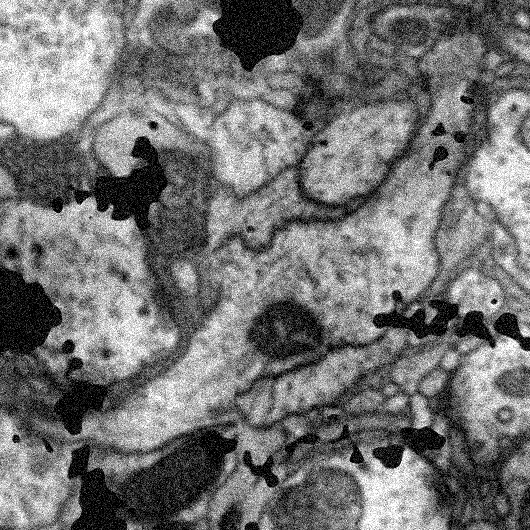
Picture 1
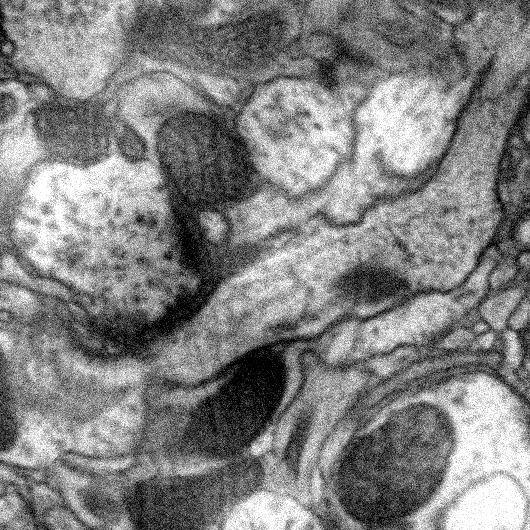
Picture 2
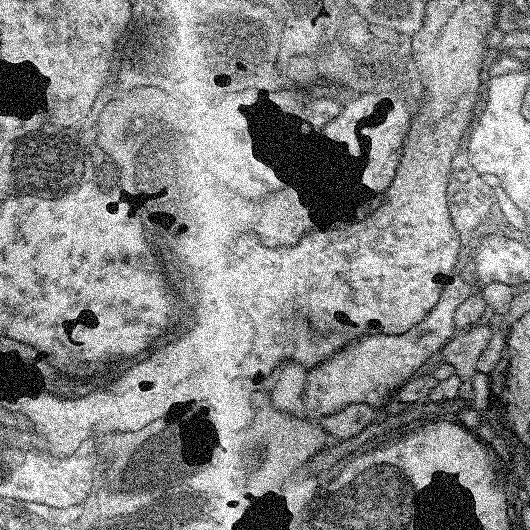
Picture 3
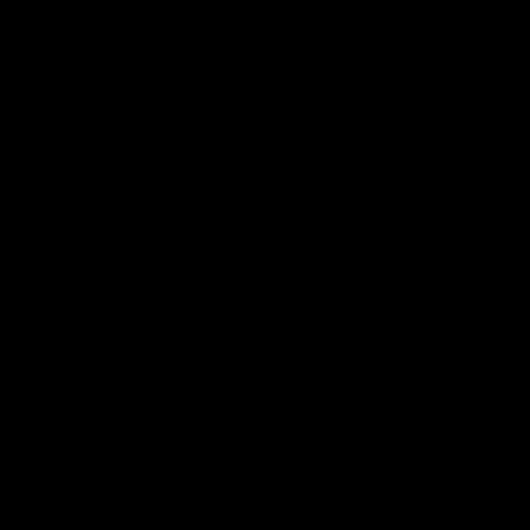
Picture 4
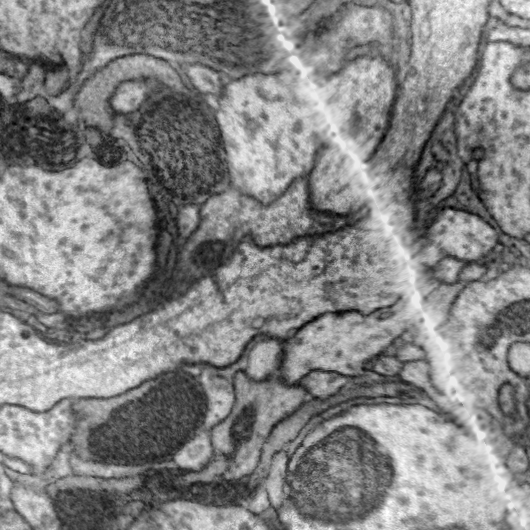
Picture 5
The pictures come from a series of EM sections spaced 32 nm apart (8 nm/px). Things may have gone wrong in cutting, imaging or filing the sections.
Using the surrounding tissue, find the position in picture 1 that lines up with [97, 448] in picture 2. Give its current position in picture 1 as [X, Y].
[30, 521]

